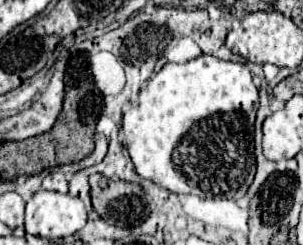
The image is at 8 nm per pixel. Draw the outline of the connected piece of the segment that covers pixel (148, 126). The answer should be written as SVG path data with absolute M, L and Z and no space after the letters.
M207 54L185 64L167 62L153 74L139 92L137 102L123 114L121 136L141 178L155 182L171 192L195 194L201 198L241 198L255 176L253 122L259 108L259 94L245 64L225 62Z

